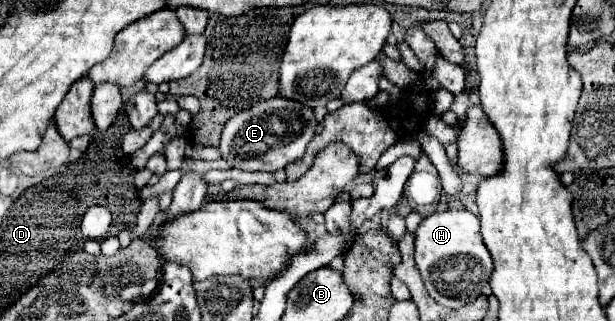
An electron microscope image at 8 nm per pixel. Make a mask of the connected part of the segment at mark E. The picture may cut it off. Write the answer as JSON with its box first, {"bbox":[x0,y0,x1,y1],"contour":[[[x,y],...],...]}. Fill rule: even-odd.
{"bbox":[219,98,315,172],"contour":[[[273,98],[237,112],[221,132],[219,154],[231,168],[245,172],[275,172],[299,160],[315,134],[315,114],[287,98]]]}

